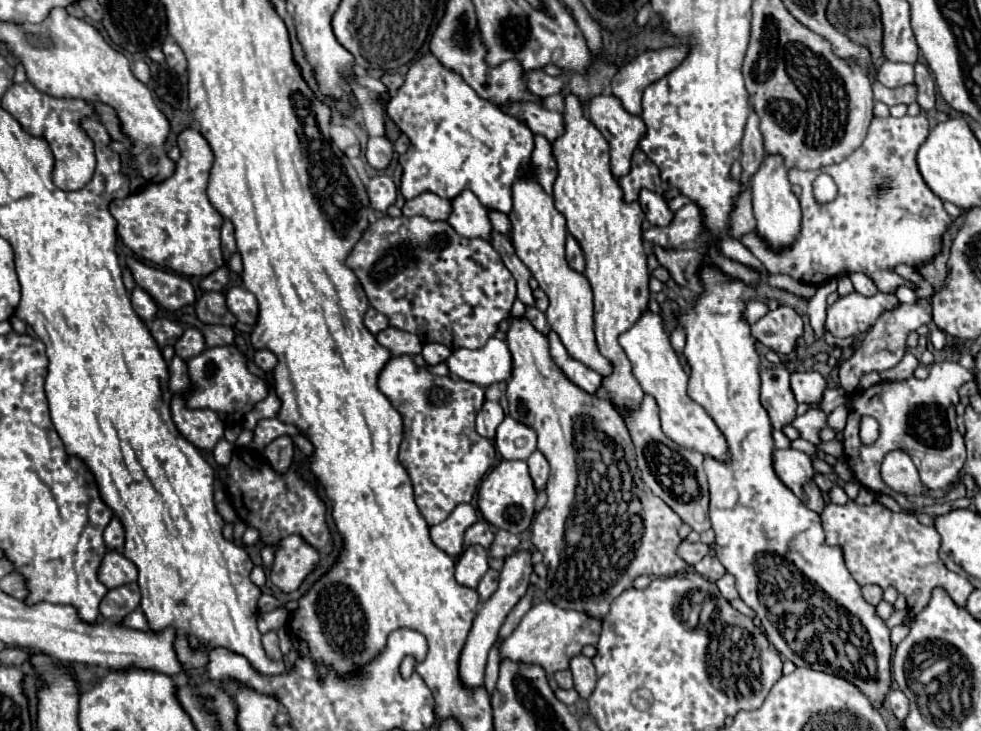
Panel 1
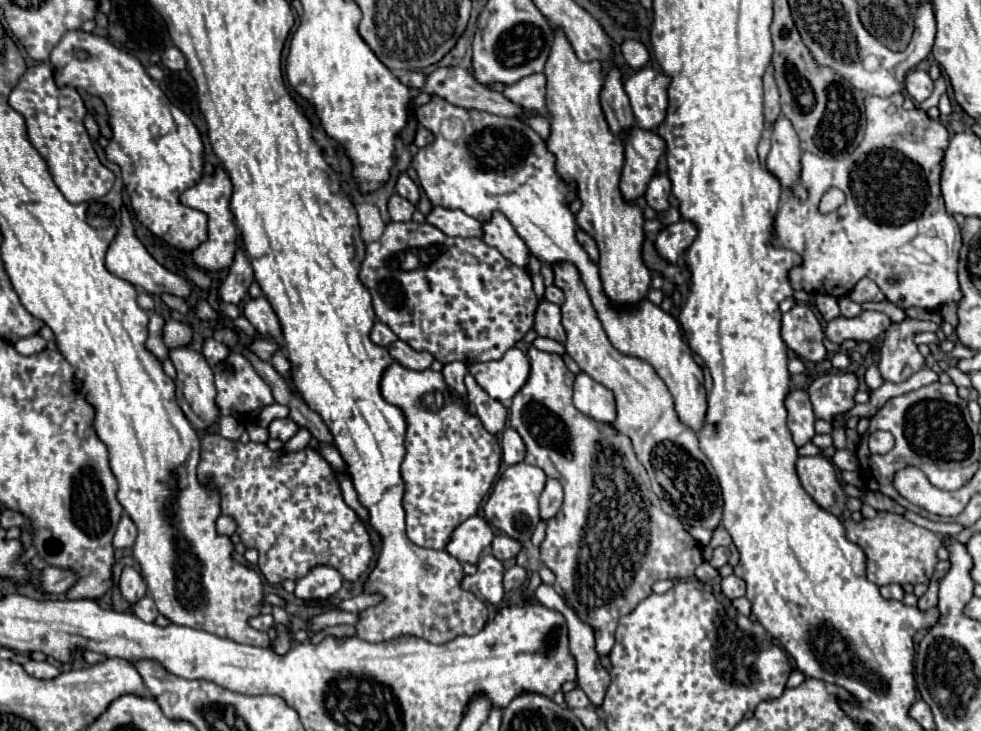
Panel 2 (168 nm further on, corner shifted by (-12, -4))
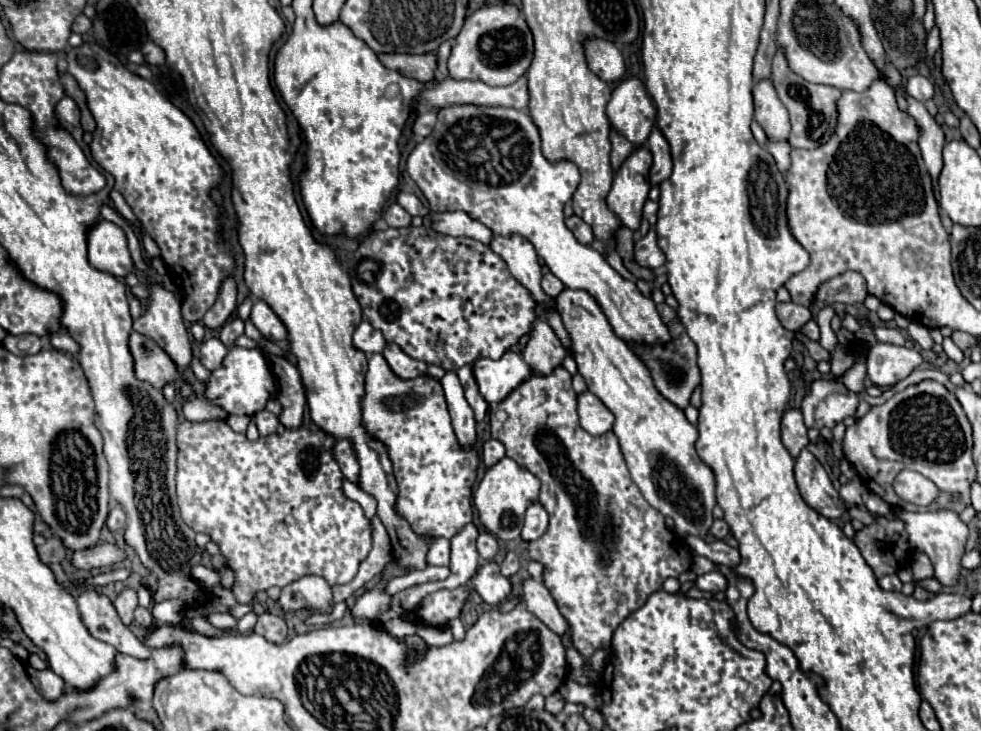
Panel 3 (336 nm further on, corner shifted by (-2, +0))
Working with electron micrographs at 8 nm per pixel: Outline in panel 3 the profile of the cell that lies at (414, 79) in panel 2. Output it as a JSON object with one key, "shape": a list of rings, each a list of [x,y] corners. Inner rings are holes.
{"shape":[[[379,55],[379,59],[391,71],[397,71],[417,81],[429,81],[435,77],[433,55]]]}

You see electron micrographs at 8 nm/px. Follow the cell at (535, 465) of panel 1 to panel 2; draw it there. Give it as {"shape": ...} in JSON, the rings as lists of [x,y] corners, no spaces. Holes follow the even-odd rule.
{"shape":[[[547,479],[547,485],[539,497],[539,515],[541,515],[541,521],[549,521],[557,515],[559,507],[563,503],[563,487],[555,481],[555,479]]]}

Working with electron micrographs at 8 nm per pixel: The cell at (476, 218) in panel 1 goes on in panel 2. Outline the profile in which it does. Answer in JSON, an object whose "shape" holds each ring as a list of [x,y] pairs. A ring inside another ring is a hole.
{"shape":[[[495,213],[491,221],[483,223],[483,241],[495,249],[499,249],[511,263],[515,263],[521,269],[529,267],[531,253],[527,251],[527,245],[523,239],[519,239],[515,227],[507,221],[505,215]]]}

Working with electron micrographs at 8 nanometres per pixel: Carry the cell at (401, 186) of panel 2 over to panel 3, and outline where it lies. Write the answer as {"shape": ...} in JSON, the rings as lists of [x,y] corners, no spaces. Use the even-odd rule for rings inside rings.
{"shape":[[[399,191],[397,193],[397,203],[409,213],[409,215],[419,215],[419,217],[425,217],[429,211],[421,205],[421,201],[415,197],[415,193],[411,191]]]}

